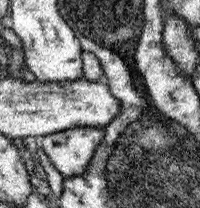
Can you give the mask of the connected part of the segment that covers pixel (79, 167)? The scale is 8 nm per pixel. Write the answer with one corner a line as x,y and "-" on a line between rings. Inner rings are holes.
71,128
45,136
41,148
61,175
74,177
88,170
105,136
103,128

